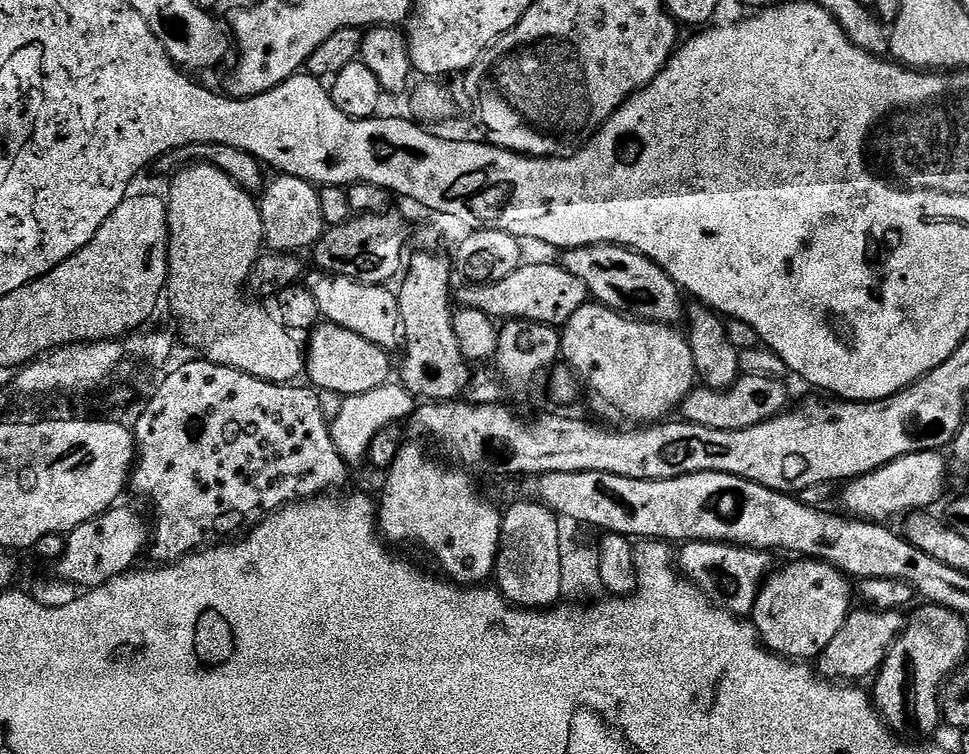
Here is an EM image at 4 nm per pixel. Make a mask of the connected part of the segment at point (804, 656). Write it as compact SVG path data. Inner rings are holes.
M811 558L793 559L793 564L780 568L765 579L756 595L756 607L750 616L756 624L756 632L767 637L768 628L760 620L778 620L777 655L784 659L808 662L817 659L854 611L854 584L832 564Z

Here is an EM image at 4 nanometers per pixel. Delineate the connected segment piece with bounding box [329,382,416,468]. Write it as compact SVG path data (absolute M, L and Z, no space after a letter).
M387 382L378 389L345 397L340 403L342 404L335 418L331 419L329 432L336 452L344 463L352 468L360 465L363 459L367 459L378 433L397 425L402 419L409 419L416 409L415 397L398 382Z

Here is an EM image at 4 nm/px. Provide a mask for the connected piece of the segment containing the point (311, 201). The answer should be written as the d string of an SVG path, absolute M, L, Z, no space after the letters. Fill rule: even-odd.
M283 174L275 177L272 185L263 189L264 200L259 201L260 217L264 223L264 239L273 253L300 254L303 248L311 249L324 235L326 225L319 206L319 194L307 180Z

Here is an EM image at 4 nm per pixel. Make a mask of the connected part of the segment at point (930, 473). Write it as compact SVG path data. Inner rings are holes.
M939 451L915 452L899 456L894 462L882 466L878 471L843 485L844 508L849 517L869 522L888 522L891 516L903 517L917 510L928 510L931 504L944 492L944 479L948 476L949 465Z

